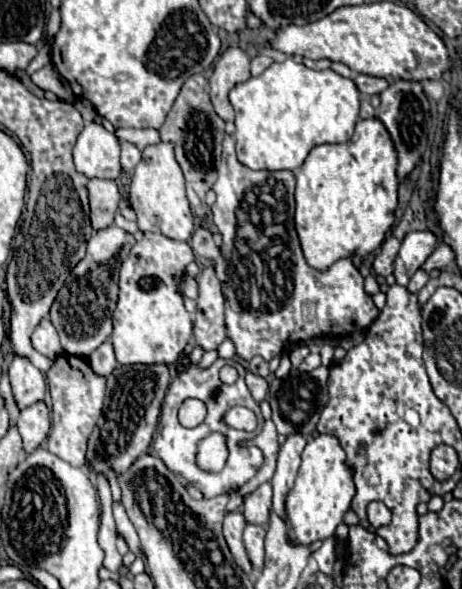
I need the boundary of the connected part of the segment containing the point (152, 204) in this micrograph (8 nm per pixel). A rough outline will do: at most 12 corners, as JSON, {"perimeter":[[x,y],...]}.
{"perimeter":[[173,143],[143,149],[129,199],[143,233],[195,225]]}

